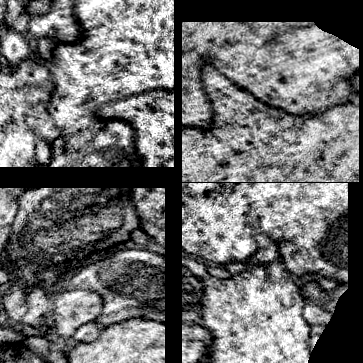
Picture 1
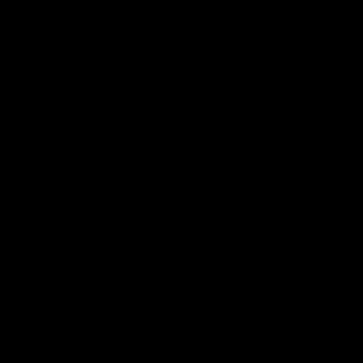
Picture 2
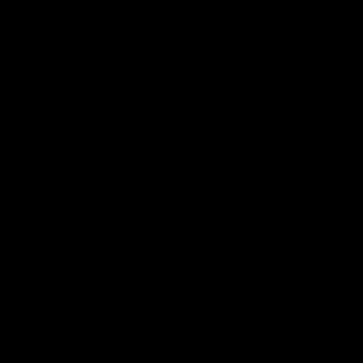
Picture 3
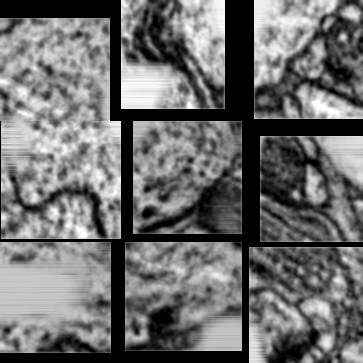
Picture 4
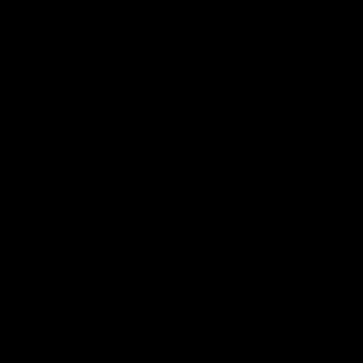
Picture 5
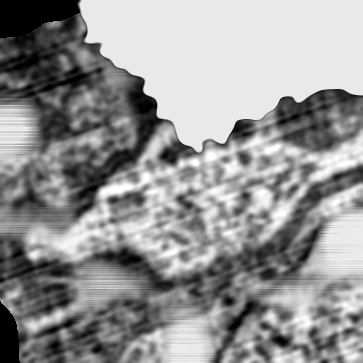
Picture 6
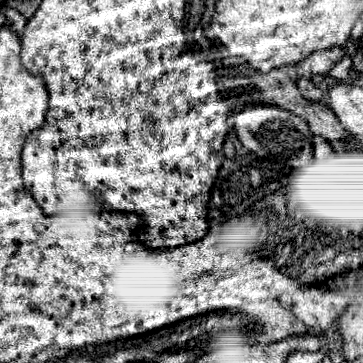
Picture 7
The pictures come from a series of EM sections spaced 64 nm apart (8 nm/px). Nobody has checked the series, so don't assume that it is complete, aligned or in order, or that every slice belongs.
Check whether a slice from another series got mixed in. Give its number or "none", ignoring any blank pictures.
6

